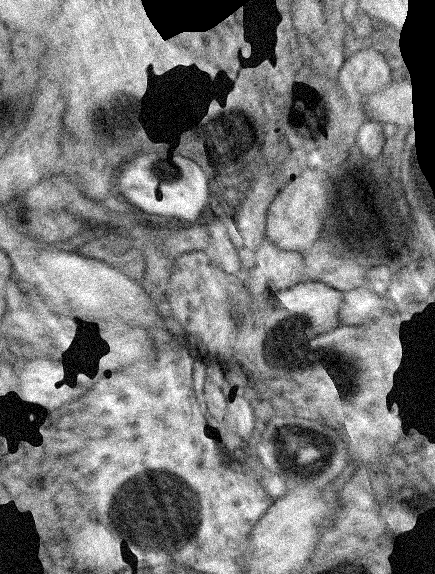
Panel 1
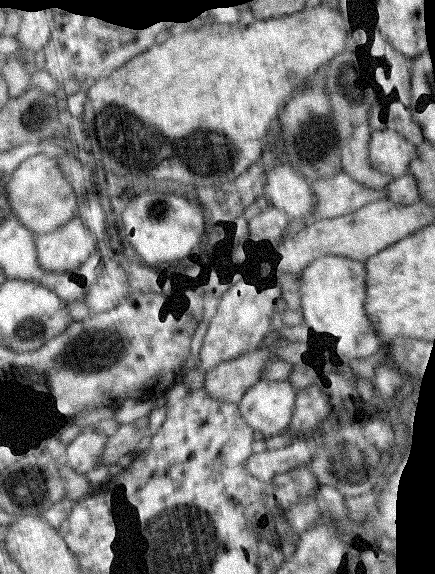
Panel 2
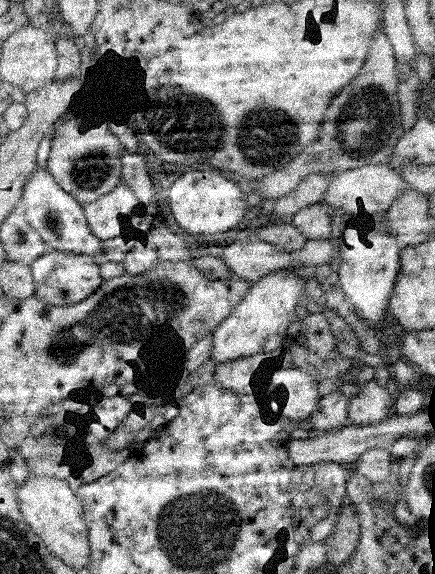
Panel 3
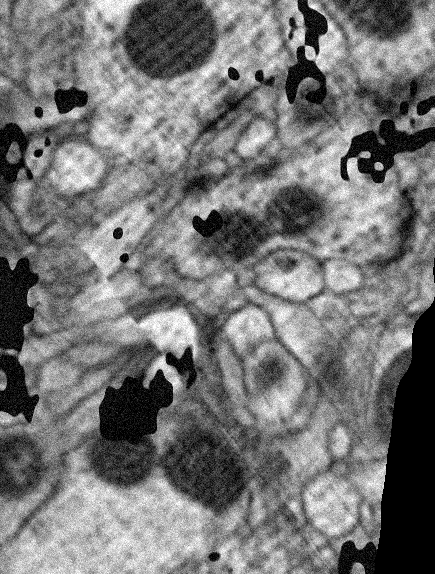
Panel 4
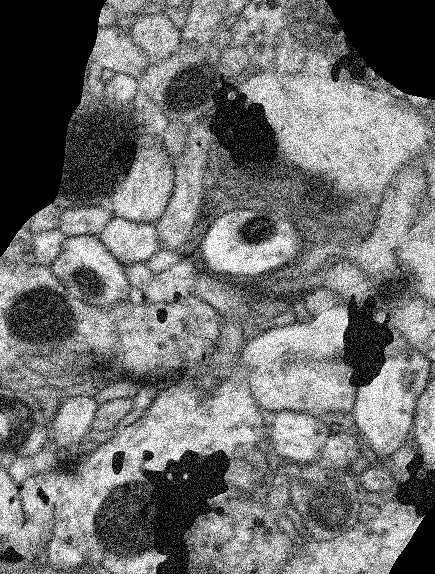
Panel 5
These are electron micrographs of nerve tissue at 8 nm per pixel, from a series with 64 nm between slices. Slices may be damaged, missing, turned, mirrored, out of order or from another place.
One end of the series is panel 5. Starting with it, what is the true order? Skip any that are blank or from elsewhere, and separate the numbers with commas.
5, 1, 2, 4, 3

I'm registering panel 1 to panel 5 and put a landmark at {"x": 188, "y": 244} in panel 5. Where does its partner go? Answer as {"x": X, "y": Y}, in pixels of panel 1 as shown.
{"x": 219, "y": 206}

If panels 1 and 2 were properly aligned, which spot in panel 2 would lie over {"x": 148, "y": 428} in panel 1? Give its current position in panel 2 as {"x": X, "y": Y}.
{"x": 199, "y": 461}

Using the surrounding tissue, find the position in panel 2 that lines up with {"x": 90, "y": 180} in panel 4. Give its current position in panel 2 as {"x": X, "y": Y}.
{"x": 251, "y": 394}

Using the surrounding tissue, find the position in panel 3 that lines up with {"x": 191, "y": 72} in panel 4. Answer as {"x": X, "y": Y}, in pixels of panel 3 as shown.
{"x": 177, "y": 492}

